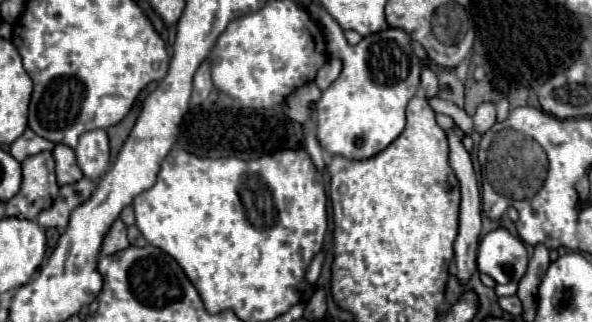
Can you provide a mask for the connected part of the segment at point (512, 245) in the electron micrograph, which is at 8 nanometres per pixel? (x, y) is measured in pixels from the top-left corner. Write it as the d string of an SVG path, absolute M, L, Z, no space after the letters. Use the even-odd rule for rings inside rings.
M505 228L485 234L477 248L477 268L497 284L519 282L527 272L529 256L523 242Z

